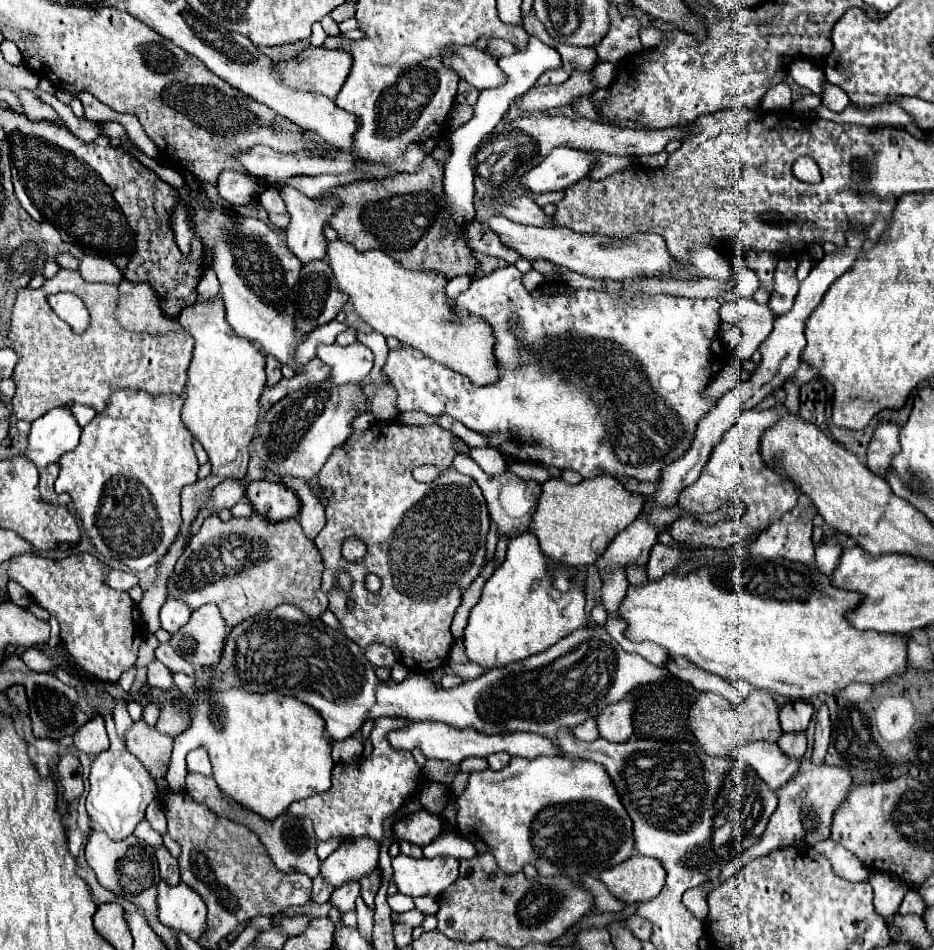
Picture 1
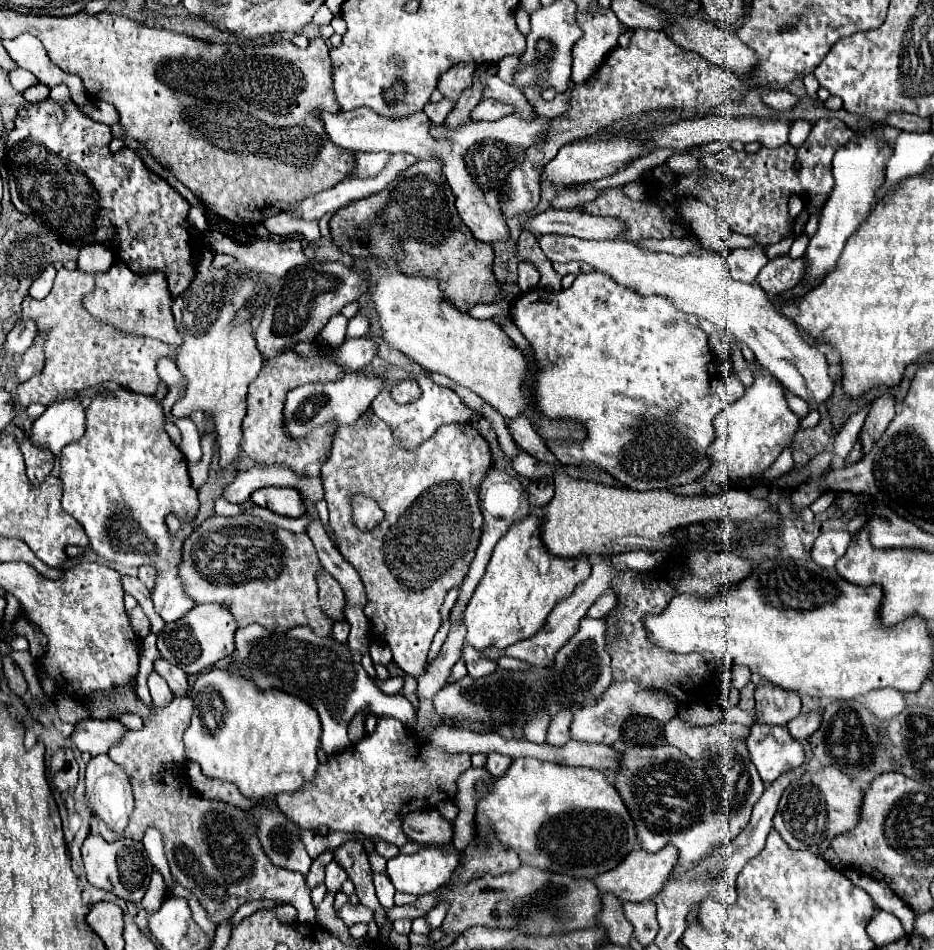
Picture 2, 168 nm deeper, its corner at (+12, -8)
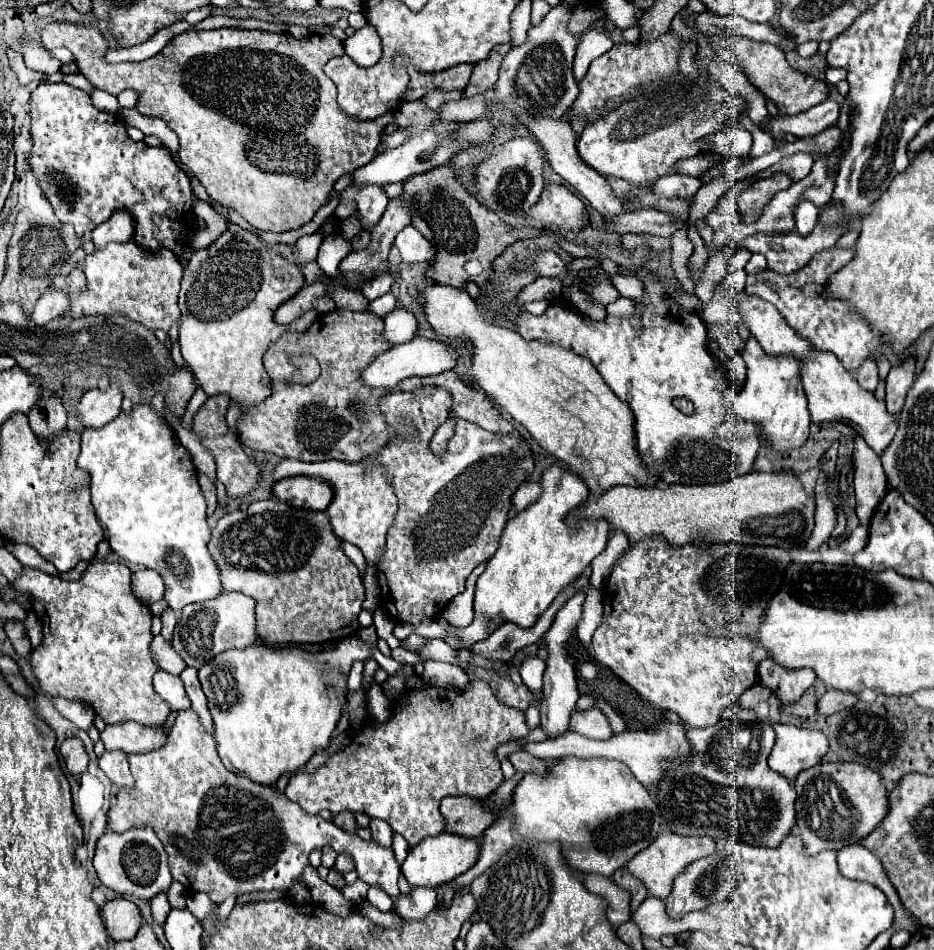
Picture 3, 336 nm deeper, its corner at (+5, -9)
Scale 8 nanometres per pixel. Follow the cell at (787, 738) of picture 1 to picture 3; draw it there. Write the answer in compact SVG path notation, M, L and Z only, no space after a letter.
M827 690L823 698L819 700L819 712L825 716L831 716L833 712L845 710L855 706L859 696L853 696L853 692L837 692L837 690Z

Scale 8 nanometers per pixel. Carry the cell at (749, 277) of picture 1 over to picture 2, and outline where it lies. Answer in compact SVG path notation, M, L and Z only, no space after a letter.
M754 247L754 249L732 249L728 255L728 269L730 277L734 281L744 281L752 283L760 269L766 265L766 253L764 247Z

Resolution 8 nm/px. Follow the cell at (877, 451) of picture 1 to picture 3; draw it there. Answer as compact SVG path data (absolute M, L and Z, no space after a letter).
M907 356L899 366L893 366L887 376L887 410L891 414L901 412L905 396L915 382L915 356Z

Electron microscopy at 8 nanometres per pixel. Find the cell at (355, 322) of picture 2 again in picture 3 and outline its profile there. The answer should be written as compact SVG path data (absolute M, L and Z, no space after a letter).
M387 292L369 304L369 312L373 312L379 318L385 318L385 314L389 314L395 308L395 304L397 304L397 298L391 292Z

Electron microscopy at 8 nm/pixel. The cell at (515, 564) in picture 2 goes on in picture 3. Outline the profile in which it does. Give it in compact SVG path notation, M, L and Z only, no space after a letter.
M551 466L543 472L541 496L525 510L507 520L499 538L499 548L489 558L483 576L475 590L475 620L465 628L447 626L447 644L457 648L471 648L489 636L485 618L503 618L521 628L531 628L537 618L549 608L555 596L581 576L587 566L599 556L609 538L609 524L605 520L579 520L575 526L567 524L567 516L581 508L589 498L587 484L561 466Z

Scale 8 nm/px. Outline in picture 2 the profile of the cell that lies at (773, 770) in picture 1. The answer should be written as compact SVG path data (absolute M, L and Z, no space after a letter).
M754 723L750 739L746 739L746 749L764 783L772 783L782 773L804 763L802 743L792 739L786 727Z

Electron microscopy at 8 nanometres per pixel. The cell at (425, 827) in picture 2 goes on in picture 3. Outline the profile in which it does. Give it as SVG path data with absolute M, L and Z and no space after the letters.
M447 796L441 800L441 814L447 820L447 832L479 838L495 822L497 812L483 804L483 798Z

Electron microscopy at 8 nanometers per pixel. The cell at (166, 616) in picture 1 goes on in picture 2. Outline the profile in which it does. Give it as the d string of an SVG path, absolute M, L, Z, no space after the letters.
M116 389L116 391L106 391L104 395L96 395L86 411L86 431L84 435L78 439L78 441L72 441L68 443L62 453L60 453L60 479L64 483L64 493L62 493L62 509L66 513L70 513L86 531L88 539L90 539L90 549L100 555L102 559L106 561L112 561L112 563L148 563L148 565L154 565L160 575L156 579L156 589L154 589L154 595L152 595L152 601L154 601L154 609L158 611L158 615L164 619L164 623L174 623L178 619L182 619L182 615L186 615L192 607L194 607L194 601L184 593L182 589L182 583L180 583L180 577L178 577L178 563L180 563L180 557L182 557L182 541L192 533L192 527L186 525L182 529L182 533L174 539L170 533L168 533L168 527L166 527L166 515L174 513L174 515L190 515L194 517L198 513L198 495L196 491L192 489L190 485L190 477L188 477L188 471L186 471L186 459L182 455L182 451L172 443L172 439L168 437L166 429L164 429L164 423L166 423L166 415L164 415L164 409L162 409L162 401L158 401L156 397L148 397L148 395L142 395L142 393L132 393L128 389Z

